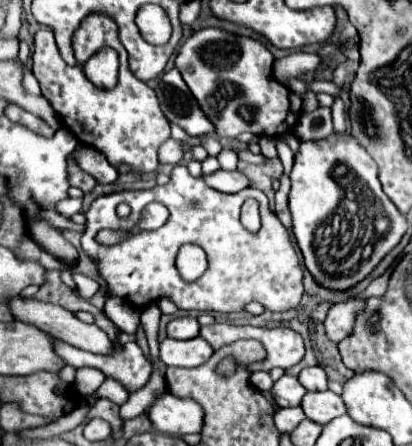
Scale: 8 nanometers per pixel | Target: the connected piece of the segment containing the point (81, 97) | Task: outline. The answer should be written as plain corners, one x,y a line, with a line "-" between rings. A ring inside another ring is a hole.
106,17
106,23
100,23
98,27
102,31
102,47
112,47
118,53
120,67
118,83
114,89
98,89
84,75
82,67
66,65
58,53
54,33
50,29
40,29
34,35
32,73
40,83
42,95
62,119
62,125
70,129
80,143
102,151
114,167
120,163
128,163
134,171
152,173
158,167
158,147
170,137
170,123
158,105
154,89
138,81
128,69
126,49
118,41
116,23

